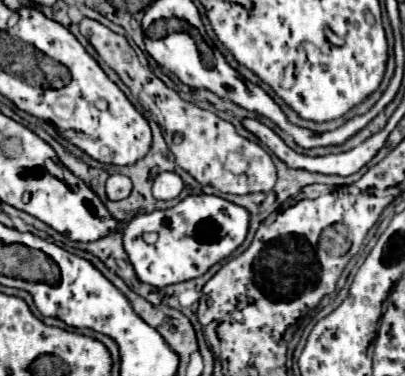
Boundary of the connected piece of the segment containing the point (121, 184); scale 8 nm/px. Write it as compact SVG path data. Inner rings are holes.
M114 173L114 175L108 177L108 181L106 181L106 193L108 193L108 197L112 201L118 201L118 199L128 197L130 191L132 191L132 181L126 175Z

